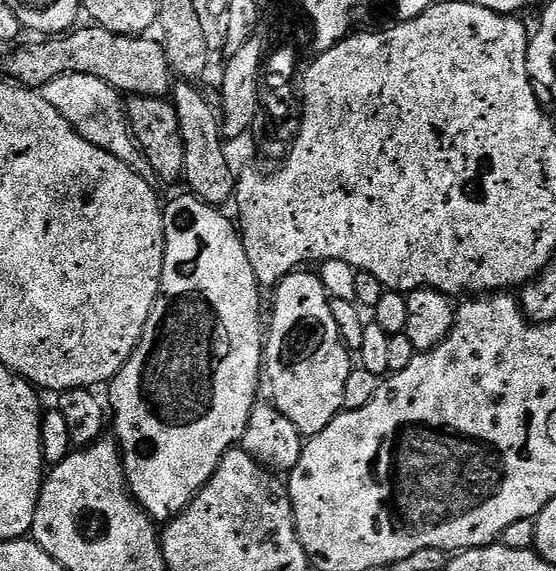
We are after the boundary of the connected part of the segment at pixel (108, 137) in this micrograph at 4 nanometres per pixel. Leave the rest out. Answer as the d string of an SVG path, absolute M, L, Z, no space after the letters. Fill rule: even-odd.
M64 74L60 78L52 78L41 88L42 96L54 107L60 110L60 114L68 121L73 128L80 133L85 140L92 142L92 146L100 146L100 150L108 150L120 162L132 166L144 178L144 182L152 185L159 183L156 170L148 162L142 149L134 140L134 133L131 132L126 118L123 97L108 82L96 78L92 74Z

